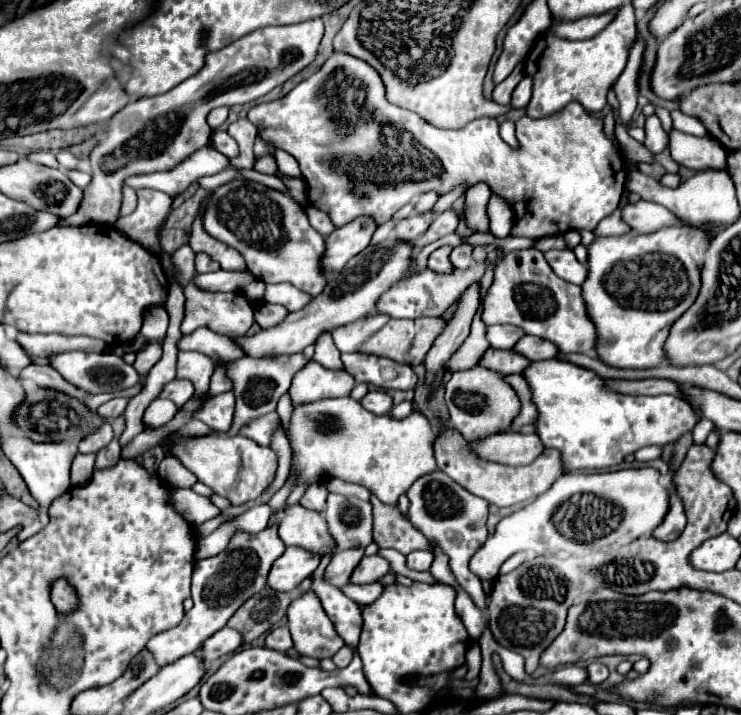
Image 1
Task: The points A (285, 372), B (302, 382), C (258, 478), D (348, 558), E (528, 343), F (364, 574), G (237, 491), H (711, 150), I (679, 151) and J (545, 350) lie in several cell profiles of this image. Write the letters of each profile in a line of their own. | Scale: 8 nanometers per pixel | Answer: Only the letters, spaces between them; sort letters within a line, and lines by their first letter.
A
B
C G
D
E J
F
H I

